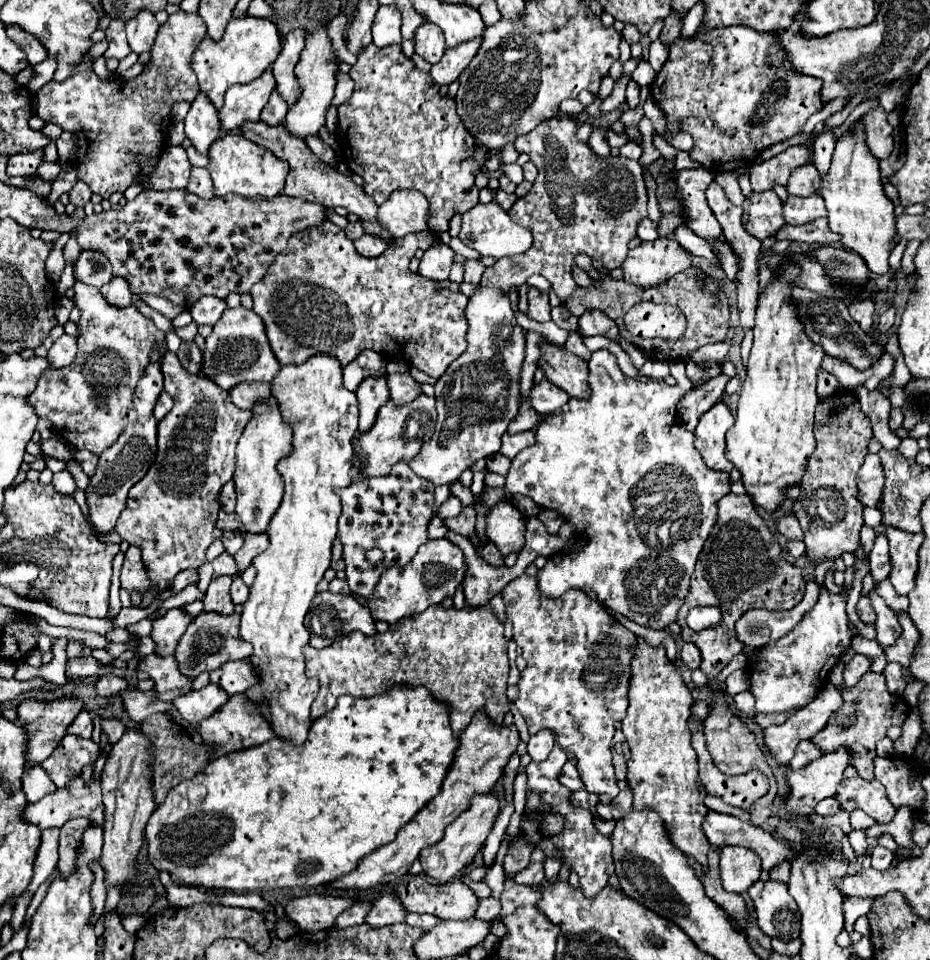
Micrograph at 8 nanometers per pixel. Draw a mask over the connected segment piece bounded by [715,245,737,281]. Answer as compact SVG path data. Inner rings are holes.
M715 245L715 249L721 253L721 263L723 263L723 269L727 273L727 277L731 281L735 281L735 273L737 273L737 257L733 253L733 249L729 245Z

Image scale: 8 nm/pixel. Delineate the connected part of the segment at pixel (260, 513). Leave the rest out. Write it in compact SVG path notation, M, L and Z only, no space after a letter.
M273 395L265 401L257 401L257 405L253 405L251 411L253 417L237 443L237 469L233 481L237 489L237 515L245 531L263 533L275 509L281 505L283 481L277 473L277 463L281 461L281 457L287 457L291 453L293 427L289 427L289 423L281 417L277 399Z

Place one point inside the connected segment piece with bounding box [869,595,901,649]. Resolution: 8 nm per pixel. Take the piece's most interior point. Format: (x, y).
(888, 629)

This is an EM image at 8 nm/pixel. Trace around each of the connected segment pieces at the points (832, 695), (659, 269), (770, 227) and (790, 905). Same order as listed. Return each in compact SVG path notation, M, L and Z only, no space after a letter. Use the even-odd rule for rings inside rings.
M827 683L817 697L789 717L783 725L765 729L765 745L777 757L781 765L793 759L793 753L803 739L817 735L829 721L829 717L841 707L841 693Z
M657 237L655 241L643 241L631 249L621 267L625 281L651 287L691 267L691 255L675 239Z
M775 191L751 193L743 201L745 231L753 233L759 241L775 235L785 225L785 219L781 217L781 209L783 203L775 195Z
M759 879L749 889L761 931L783 941L797 939L801 933L801 915L797 913L797 903L787 893L787 887L789 885L783 881Z

